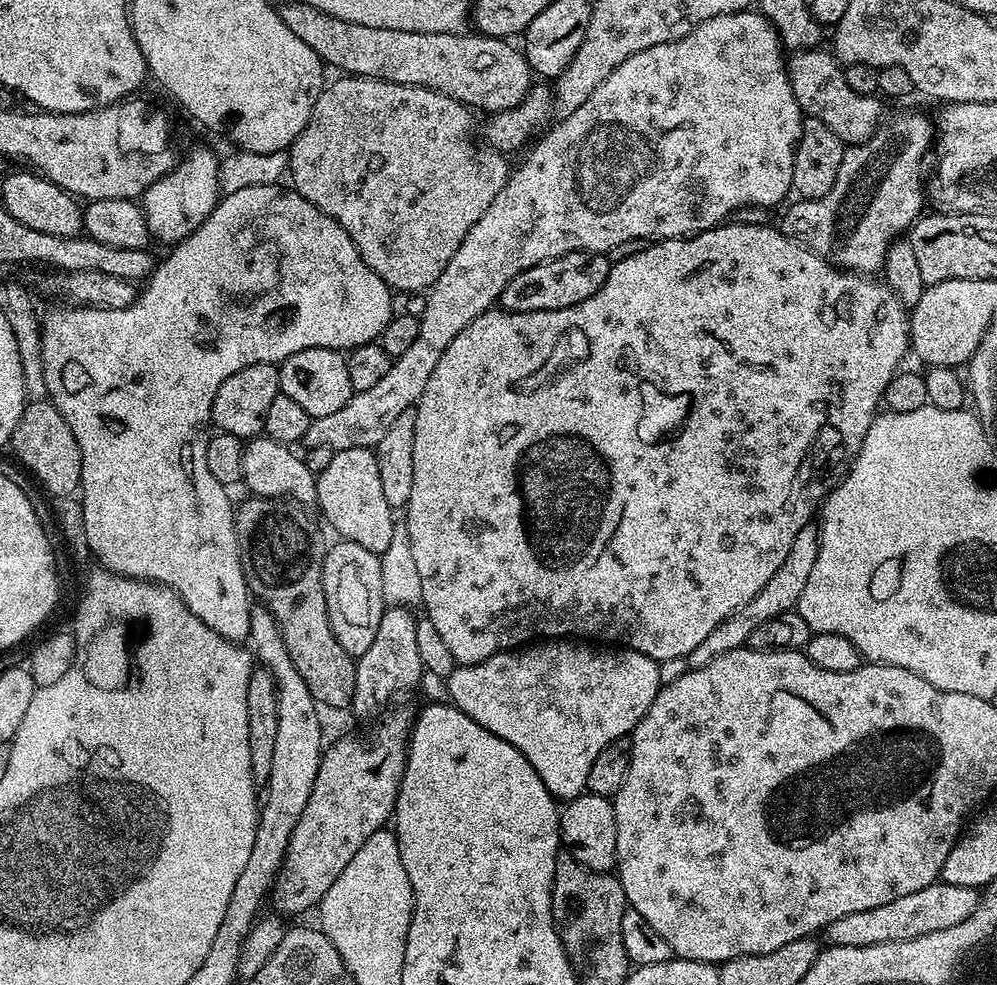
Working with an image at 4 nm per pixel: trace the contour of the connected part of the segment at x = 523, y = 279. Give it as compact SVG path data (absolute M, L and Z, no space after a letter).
M571 252L553 260L522 270L502 290L498 301L505 312L533 312L534 310L562 310L586 302L590 294L598 294L610 274L613 261L603 252Z

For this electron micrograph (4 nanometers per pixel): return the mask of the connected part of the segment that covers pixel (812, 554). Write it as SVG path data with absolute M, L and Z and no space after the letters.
M815 523L798 530L798 538L794 538L794 546L790 546L790 554L786 554L786 562L782 562L780 569L774 573L774 578L770 578L770 582L766 582L766 586L762 586L760 593L750 602L746 602L746 606L734 610L734 614L730 614L725 620L718 622L718 626L714 626L714 630L710 630L710 635L706 637L706 642L702 642L702 646L690 650L690 654L686 658L688 667L705 668L714 658L735 648L745 647L750 633L756 627L762 626L762 622L767 622L770 618L778 618L778 614L783 612L793 611L798 598L802 598L802 590L806 590L810 570L814 570L814 558L818 558L819 545L820 534Z

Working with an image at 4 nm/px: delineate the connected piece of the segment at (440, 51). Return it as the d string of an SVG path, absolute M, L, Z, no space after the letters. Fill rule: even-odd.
M302 2L281 7L279 13L294 35L302 38L329 69L337 68L340 74L429 88L461 100L469 109L481 108L484 114L517 108L534 88L534 73L523 51L498 36L378 30L378 26L342 22L342 18L327 16Z

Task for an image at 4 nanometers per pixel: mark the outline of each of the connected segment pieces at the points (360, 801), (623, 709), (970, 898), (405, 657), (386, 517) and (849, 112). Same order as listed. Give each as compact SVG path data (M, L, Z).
M388 720L385 724L380 724L364 741L355 740L352 736L344 736L337 744L332 744L323 749L320 765L318 766L318 774L314 778L314 790L310 790L310 802L306 802L306 810L302 810L302 818L298 818L298 826L294 826L294 830L290 834L290 842L288 849L284 855L284 862L280 865L280 874L276 877L276 883L270 892L271 903L276 903L276 908L285 917L296 916L299 912L308 912L319 905L321 898L326 894L326 890L330 890L330 886L334 886L334 882L338 882L338 874L342 874L342 870L346 870L346 862L350 862L350 858L354 858L354 854L358 854L358 850L366 842L366 838L370 838L370 834L381 831L385 827L384 824L393 819L396 810L396 799L400 793L400 783L404 777L404 762L408 750L408 741L410 739L409 729L404 728L404 724L400 720Z
M548 638L543 642L521 647L519 650L499 652L490 658L486 658L481 664L456 666L446 677L446 683L448 683L449 696L447 696L447 699L451 701L454 707L462 714L466 714L474 722L478 722L478 726L490 730L490 734L510 742L510 746L517 748L526 758L526 762L530 762L530 766L534 766L534 770L538 774L538 778L542 778L546 790L560 802L575 800L577 796L587 789L590 766L594 766L594 758L598 758L598 754L602 754L602 750L606 750L606 746L610 746L616 740L625 739L635 730L640 719L646 714L646 710L650 710L650 702L654 702L654 698L662 687L659 682L659 663L650 659L646 654L633 652L631 648L617 647L613 650L608 646L593 646L591 643L577 642L572 638Z
M937 882L914 894L902 894L886 906L874 906L874 910L858 910L858 914L846 914L830 922L822 930L825 945L874 946L878 942L902 942L910 938L922 938L922 934L934 934L934 930L950 930L958 922L966 922L978 906L981 893L970 886L954 886Z
M404 606L385 607L382 622L378 622L378 634L374 634L374 642L370 642L370 650L366 650L366 654L356 660L356 689L350 708L360 716L378 711L387 700L392 700L399 692L414 687L420 680L420 674L425 671L419 660L415 634L418 620L408 612L411 611Z
M355 448L354 450L342 450L333 452L330 458L330 466L319 472L316 478L316 499L315 503L320 504L320 512L324 515L323 523L337 532L340 540L358 542L365 550L377 554L390 546L390 538L394 538L394 526L397 521L394 519L394 509L386 502L382 491L382 477L378 474L378 462L376 453L370 448Z
M824 51L798 52L787 61L794 98L805 117L826 122L826 126L830 126L830 130L834 130L834 134L838 134L838 138L844 141L845 145L863 144L880 127L880 115L883 114L884 108L875 95L866 96L850 90L840 61L831 51Z

